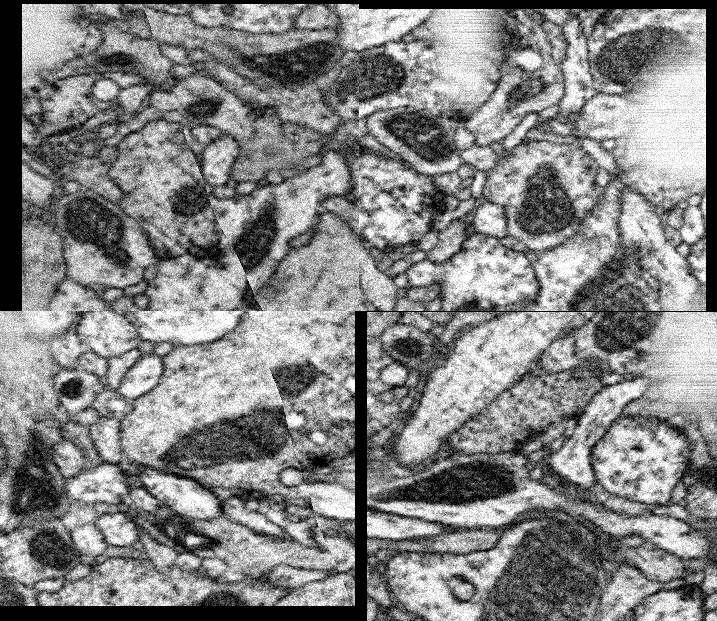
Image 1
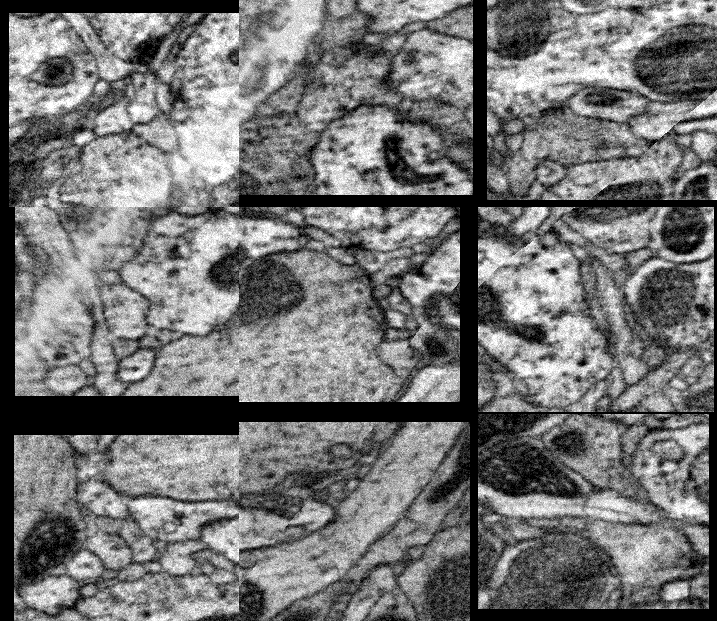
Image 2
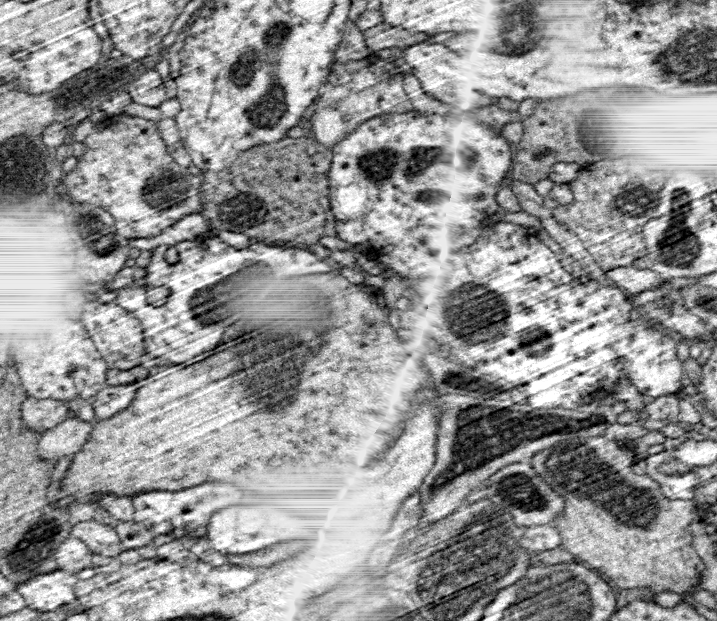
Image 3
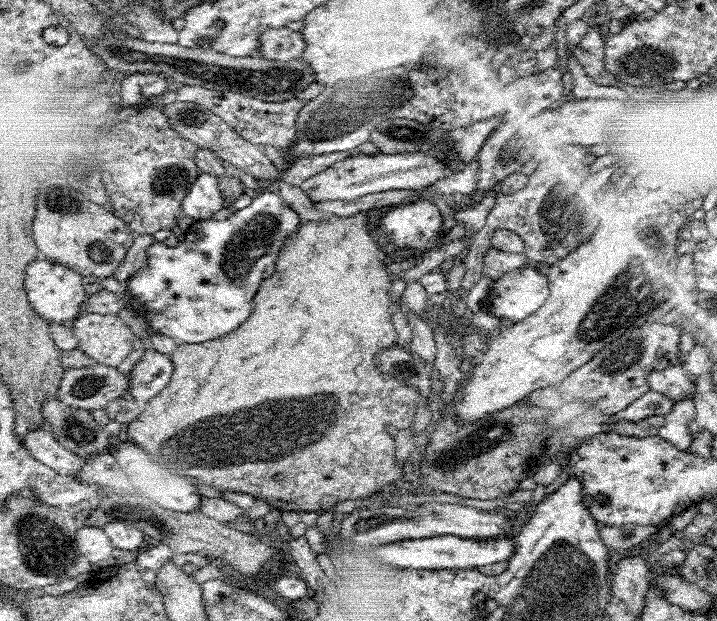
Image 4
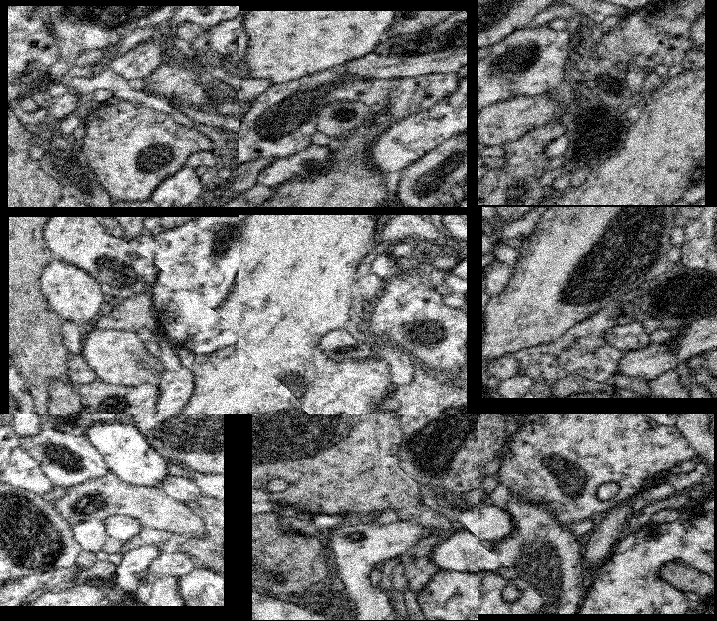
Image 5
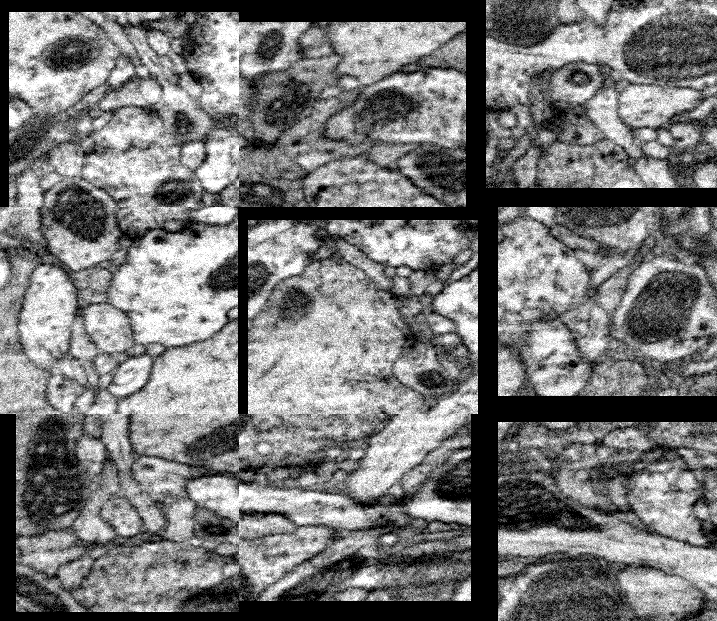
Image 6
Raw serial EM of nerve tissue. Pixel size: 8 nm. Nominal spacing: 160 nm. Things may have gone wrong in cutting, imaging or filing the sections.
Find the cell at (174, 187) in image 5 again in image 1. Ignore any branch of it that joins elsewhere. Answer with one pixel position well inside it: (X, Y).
(218, 156)

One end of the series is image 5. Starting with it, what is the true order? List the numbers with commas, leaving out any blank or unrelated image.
5, 4, 1, 6, 2, 3

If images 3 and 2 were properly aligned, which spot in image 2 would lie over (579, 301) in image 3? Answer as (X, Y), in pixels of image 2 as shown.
(589, 290)

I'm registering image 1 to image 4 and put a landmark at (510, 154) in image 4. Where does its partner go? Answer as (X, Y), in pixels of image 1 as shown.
(484, 138)

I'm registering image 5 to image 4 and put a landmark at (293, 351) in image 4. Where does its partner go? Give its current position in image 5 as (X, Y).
(259, 338)

